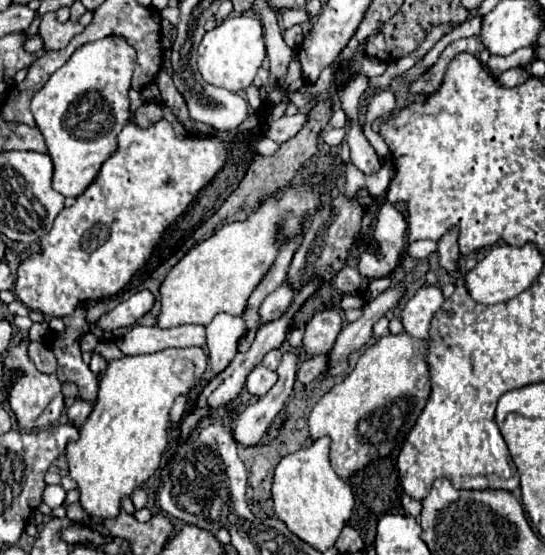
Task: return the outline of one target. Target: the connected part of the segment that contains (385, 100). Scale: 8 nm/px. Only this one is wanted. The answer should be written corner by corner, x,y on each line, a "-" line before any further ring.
379,90
377,94
373,94
373,100
367,106
365,118
369,124
373,124
375,120
389,118
393,110
395,110
395,96
389,90

